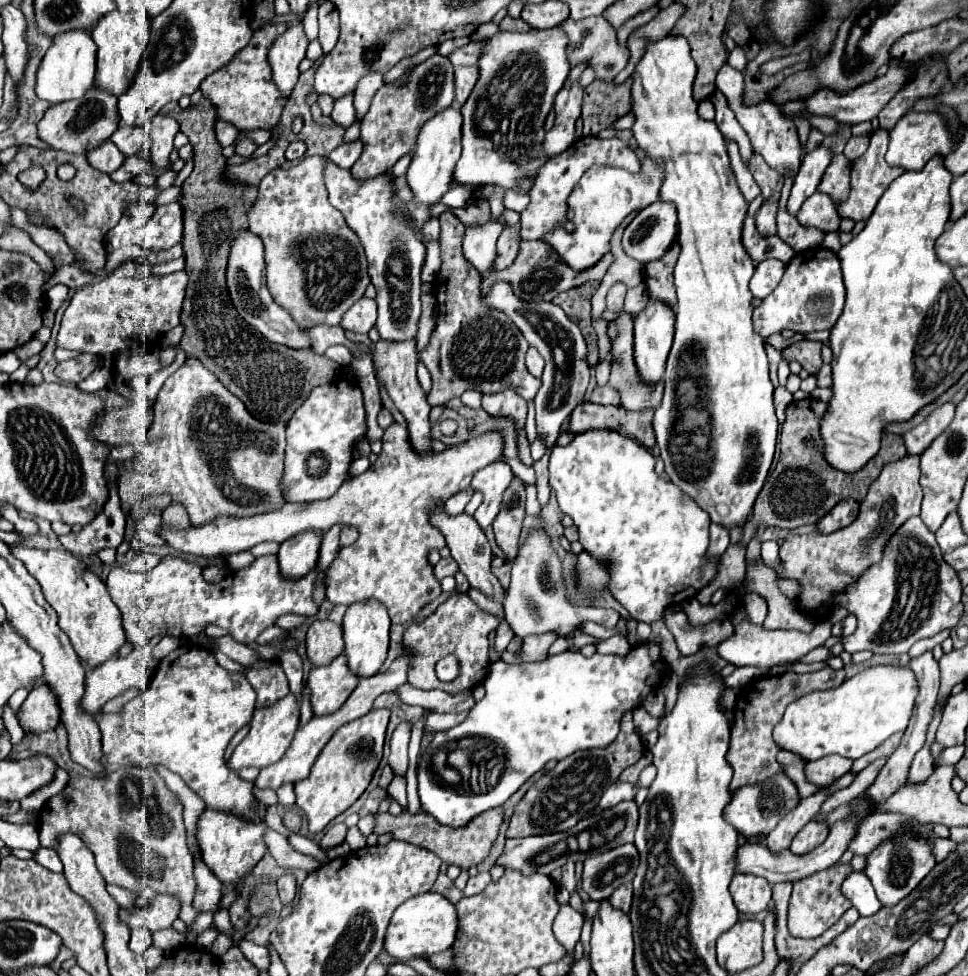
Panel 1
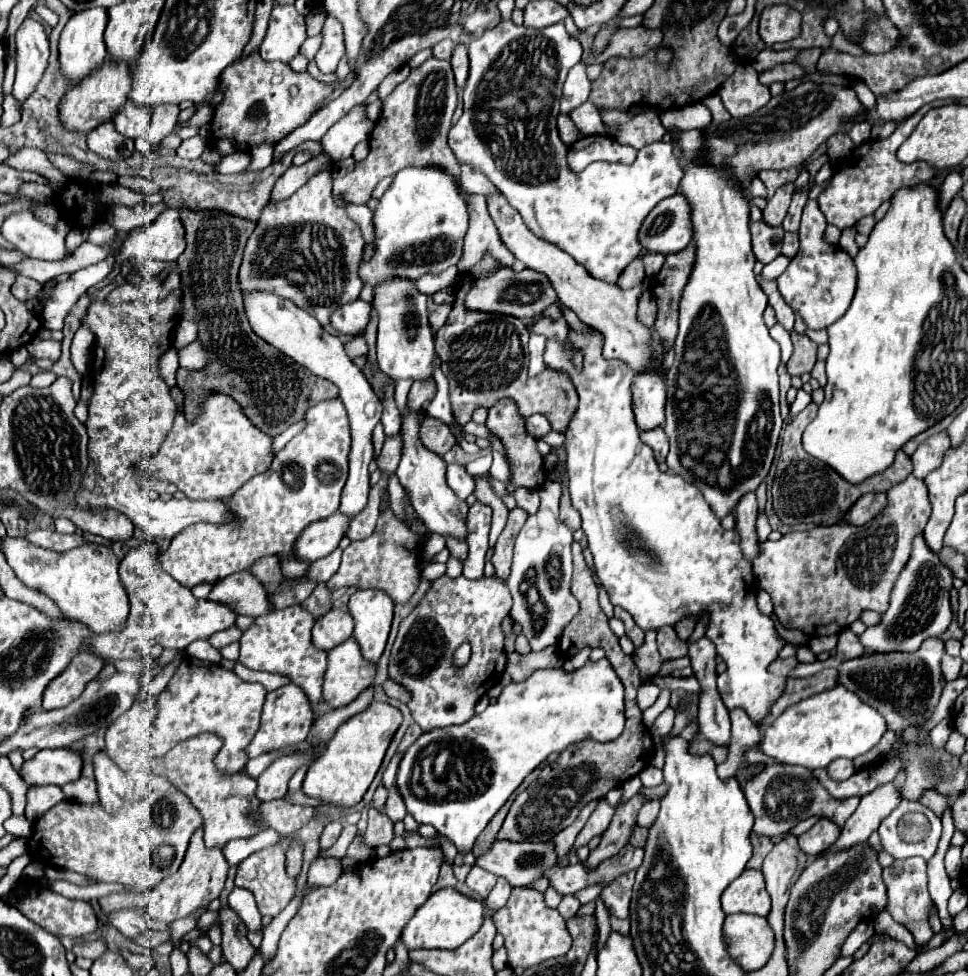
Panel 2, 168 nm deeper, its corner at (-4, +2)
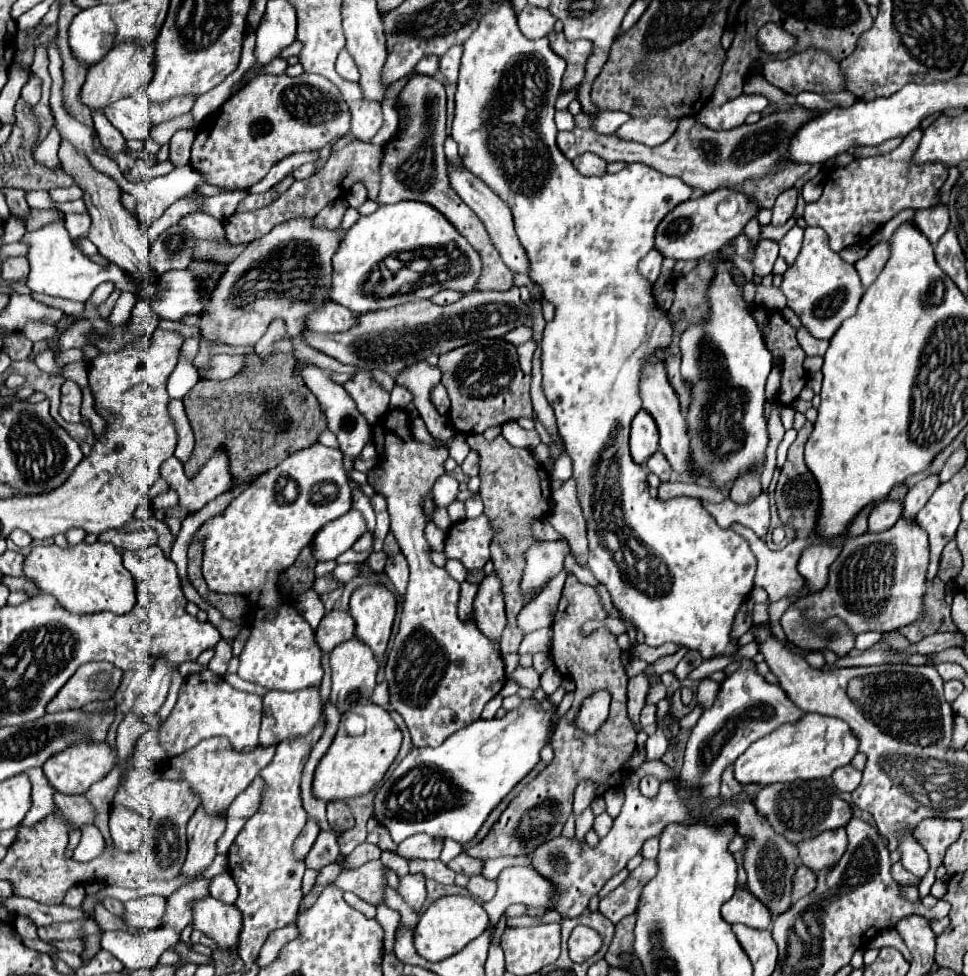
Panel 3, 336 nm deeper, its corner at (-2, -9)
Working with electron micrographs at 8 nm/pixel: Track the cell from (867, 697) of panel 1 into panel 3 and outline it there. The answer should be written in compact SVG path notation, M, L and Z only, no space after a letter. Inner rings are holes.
M807 713L795 723L785 723L773 733L755 741L737 761L735 779L739 783L793 783L795 779L827 779L837 767L849 765L859 751L859 739L851 727L819 713Z

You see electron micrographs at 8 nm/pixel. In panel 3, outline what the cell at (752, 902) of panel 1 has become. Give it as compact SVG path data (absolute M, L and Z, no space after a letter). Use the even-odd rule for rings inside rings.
M737 889L735 895L721 907L721 915L727 923L743 923L753 929L769 929L771 927L771 911L749 891Z

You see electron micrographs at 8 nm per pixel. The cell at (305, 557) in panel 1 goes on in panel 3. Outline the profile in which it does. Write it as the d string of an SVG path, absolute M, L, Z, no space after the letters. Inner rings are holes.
M351 509L347 515L327 523L313 539L313 557L317 561L333 561L359 539L365 531L365 521L359 511Z

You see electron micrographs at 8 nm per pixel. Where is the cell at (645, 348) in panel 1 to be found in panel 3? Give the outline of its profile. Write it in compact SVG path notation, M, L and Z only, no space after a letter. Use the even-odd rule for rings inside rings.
M641 409L631 421L629 445L631 445L633 459L637 459L639 463L645 463L659 449L659 445L657 445L657 425L645 409Z

